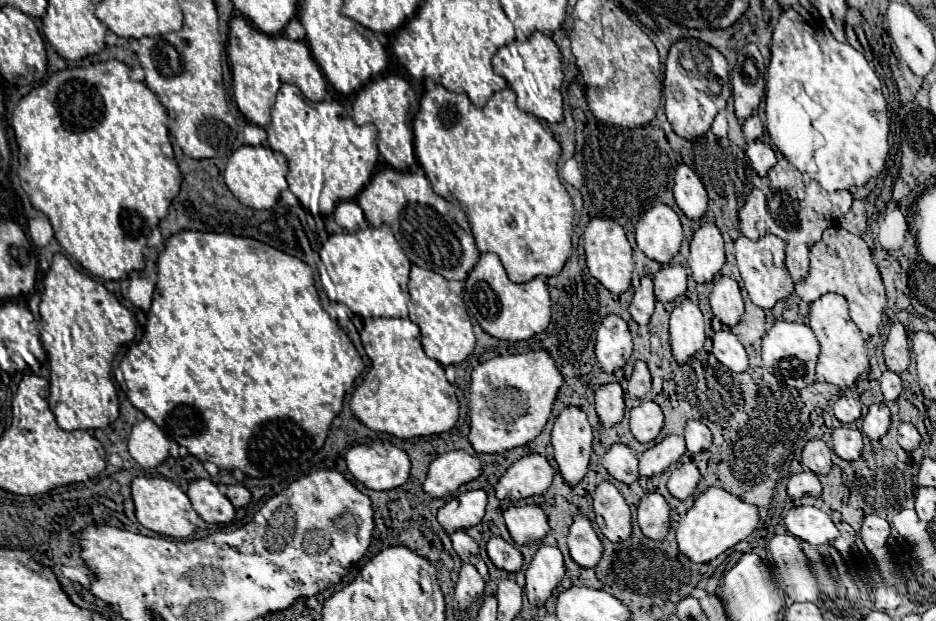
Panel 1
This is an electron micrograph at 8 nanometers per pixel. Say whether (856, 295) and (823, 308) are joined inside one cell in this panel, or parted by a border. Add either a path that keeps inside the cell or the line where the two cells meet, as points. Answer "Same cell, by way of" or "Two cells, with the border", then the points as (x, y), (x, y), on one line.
Two cells, with the border (810, 303), (815, 302), (823, 294), (828, 294), (829, 292), (842, 294), (847, 299), (851, 320), (867, 338)

